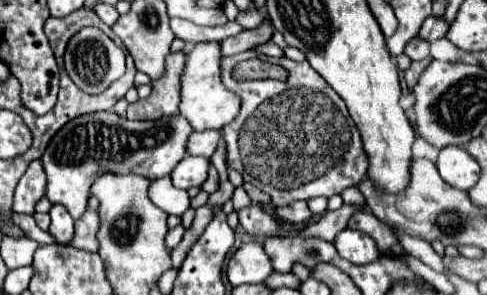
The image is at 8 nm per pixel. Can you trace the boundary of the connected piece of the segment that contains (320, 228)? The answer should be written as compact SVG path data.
M341 206L335 212L327 212L319 222L307 226L301 234L303 236L319 236L319 238L325 238L327 242L333 242L335 234L347 226L347 220L351 218L353 212L357 212L355 206Z

